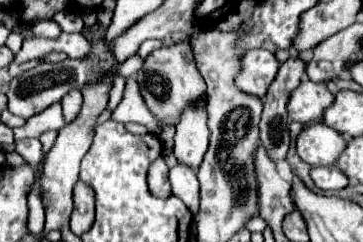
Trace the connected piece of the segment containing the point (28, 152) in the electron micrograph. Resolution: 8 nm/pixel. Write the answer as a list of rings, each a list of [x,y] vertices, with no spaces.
[[[20,140],[16,142],[16,153],[32,167],[35,173],[35,179],[32,181],[32,185],[30,185],[30,189],[28,189],[28,193],[34,189],[34,185],[36,185],[36,181],[38,180],[38,174],[37,169],[40,165],[40,161],[42,161],[43,158],[43,150],[42,150],[42,144],[39,140],[39,145],[33,145],[29,141]]]

